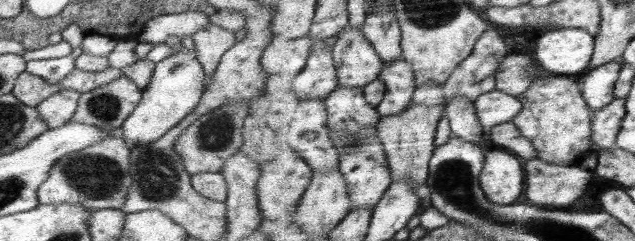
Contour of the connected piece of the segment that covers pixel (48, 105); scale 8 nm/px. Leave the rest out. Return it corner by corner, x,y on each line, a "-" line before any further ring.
61,89
61,92
45,98
36,109
49,129
57,128
72,120
81,96
74,90

